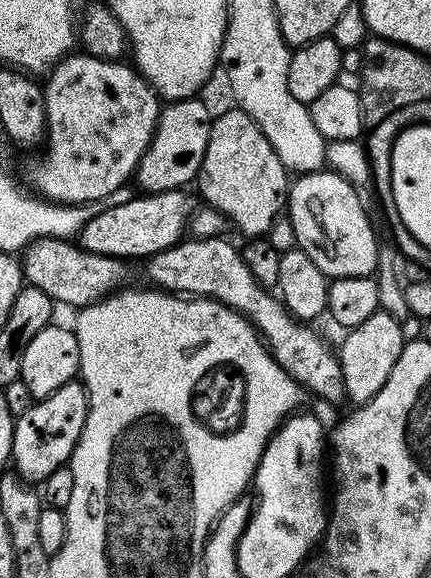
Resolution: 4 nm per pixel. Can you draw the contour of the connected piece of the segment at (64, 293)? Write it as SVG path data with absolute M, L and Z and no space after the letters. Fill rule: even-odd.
M38 237L31 243L34 244L27 249L26 256L23 254L20 259L25 282L36 289L44 289L44 293L48 293L48 297L63 308L87 307L98 303L101 299L107 299L109 295L123 290L129 284L126 282L130 279L131 264L125 259L114 259L111 255L97 255L66 237Z

